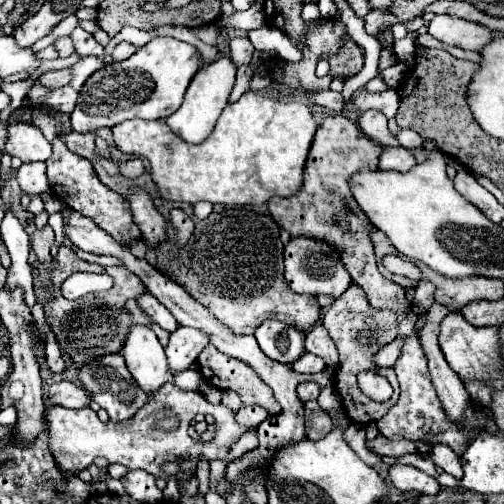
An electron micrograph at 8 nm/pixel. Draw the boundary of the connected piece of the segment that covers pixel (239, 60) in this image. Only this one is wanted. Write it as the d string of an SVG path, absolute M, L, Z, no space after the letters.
M232 36L232 40L230 40L230 58L236 66L250 64L252 54L254 54L254 46L250 44L250 40L246 36Z

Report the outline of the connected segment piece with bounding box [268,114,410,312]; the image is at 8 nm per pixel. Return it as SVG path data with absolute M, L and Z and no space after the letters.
M344 114L326 116L318 128L324 128L324 130L318 130L314 136L314 142L306 160L302 190L290 198L270 198L268 200L270 214L280 228L290 232L292 238L308 236L308 238L318 238L318 240L326 240L334 244L342 252L342 260L352 280L360 288L364 288L370 304L374 308L382 308L382 310L388 308L394 312L402 312L410 306L406 298L406 290L378 272L376 260L374 260L374 248L368 236L372 224L366 218L366 214L360 210L360 206L356 204L352 192L348 190L348 178L356 170L378 168L382 144L366 138L360 132L360 128Z

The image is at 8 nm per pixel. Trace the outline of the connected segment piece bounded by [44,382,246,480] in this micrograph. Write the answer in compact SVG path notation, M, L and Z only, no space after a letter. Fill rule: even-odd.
M166 382L156 396L150 398L146 406L142 406L134 418L126 422L108 422L102 424L92 408L80 408L80 410L68 410L62 406L48 406L44 410L46 418L46 428L50 432L50 450L54 454L54 460L58 462L58 468L64 474L78 474L80 470L88 468L94 458L104 456L110 464L124 464L130 470L146 470L154 478L168 478L168 474L162 472L164 462L180 462L180 472L178 480L182 476L188 476L192 470L196 470L196 464L206 458L210 460L222 460L228 452L230 446L246 432L244 426L238 426L234 420L234 412L228 410L224 404L210 404L202 392L198 390L182 390L174 382ZM198 414L212 414L216 418L216 436L210 442L196 442L190 434L190 422ZM174 416L178 420L178 428L164 432L156 430L156 424L160 418Z

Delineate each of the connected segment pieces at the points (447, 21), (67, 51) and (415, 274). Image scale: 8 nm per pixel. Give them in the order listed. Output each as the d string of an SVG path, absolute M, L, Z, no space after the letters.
M434 16L428 24L428 32L444 44L452 44L464 50L480 50L494 38L494 32L486 30L484 26L454 16Z
M66 36L66 38L58 38L58 40L54 42L54 46L56 46L60 58L68 58L70 54L74 54L74 46L72 46L72 40L70 40L68 36Z
M384 256L382 264L384 264L390 272L394 272L394 274L402 274L402 276L408 276L410 280L420 280L420 278L422 278L420 268L418 268L414 262L406 260L406 258L400 258L400 256Z

